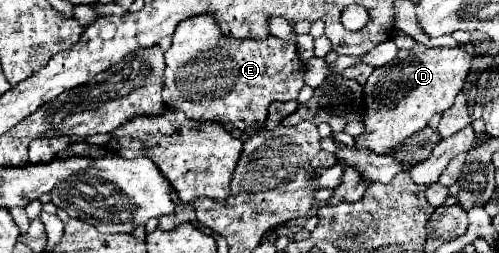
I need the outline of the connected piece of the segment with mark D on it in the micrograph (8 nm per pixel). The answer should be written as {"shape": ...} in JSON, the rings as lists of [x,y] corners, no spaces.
{"shape":[[[416,45],[412,51],[398,51],[396,59],[374,69],[364,85],[364,133],[354,137],[354,147],[364,147],[376,155],[392,155],[424,129],[436,113],[444,113],[454,105],[454,97],[462,91],[470,69],[472,55],[458,47],[428,49]]]}

